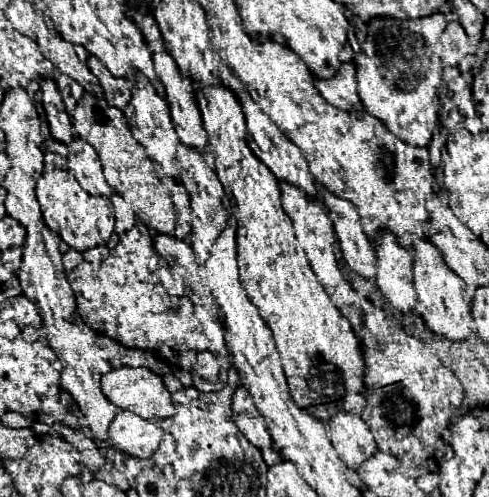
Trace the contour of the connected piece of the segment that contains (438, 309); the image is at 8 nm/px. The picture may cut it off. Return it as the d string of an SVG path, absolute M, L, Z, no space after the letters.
M403 233L399 241L407 241L407 245L413 249L415 261L413 261L413 283L417 291L417 305L415 313L425 321L425 325L443 337L449 339L465 339L471 335L471 299L473 289L463 283L453 271L447 269L441 253L427 243L419 233Z

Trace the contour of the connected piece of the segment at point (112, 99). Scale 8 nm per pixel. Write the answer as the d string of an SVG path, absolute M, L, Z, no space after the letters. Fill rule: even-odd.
M89 55L87 59L87 67L99 77L103 89L105 89L105 97L111 105L123 109L131 97L131 81L127 77L115 77L111 75L105 65L95 57L95 55Z

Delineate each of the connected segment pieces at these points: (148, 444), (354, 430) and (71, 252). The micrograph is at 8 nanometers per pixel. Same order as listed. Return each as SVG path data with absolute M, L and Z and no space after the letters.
M117 409L109 425L109 445L139 459L149 457L157 449L161 435L157 421L141 419L125 409Z
M341 413L329 421L329 437L341 461L349 469L357 469L377 451L377 443L361 417Z
M67 249L63 255L61 255L61 261L63 261L63 271L69 273L73 267L77 267L81 261L83 261L83 255L75 249Z

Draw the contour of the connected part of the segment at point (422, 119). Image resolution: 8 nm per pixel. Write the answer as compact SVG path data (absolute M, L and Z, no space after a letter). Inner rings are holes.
M443 13L409 21L393 17L375 19L369 25L375 51L361 55L357 61L357 93L361 107L383 123L391 135L413 147L427 147L435 131L439 113L437 95L443 87L443 65L437 57L437 39L443 35L445 27L447 19Z

